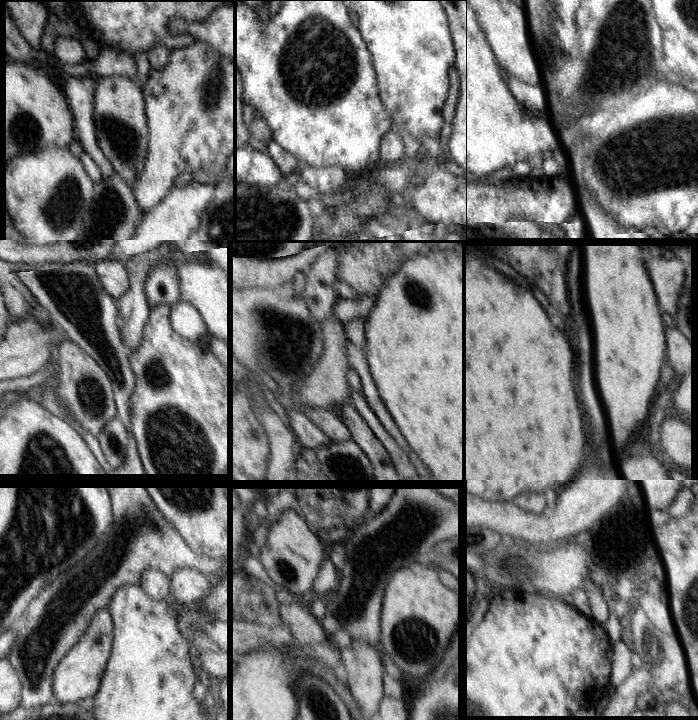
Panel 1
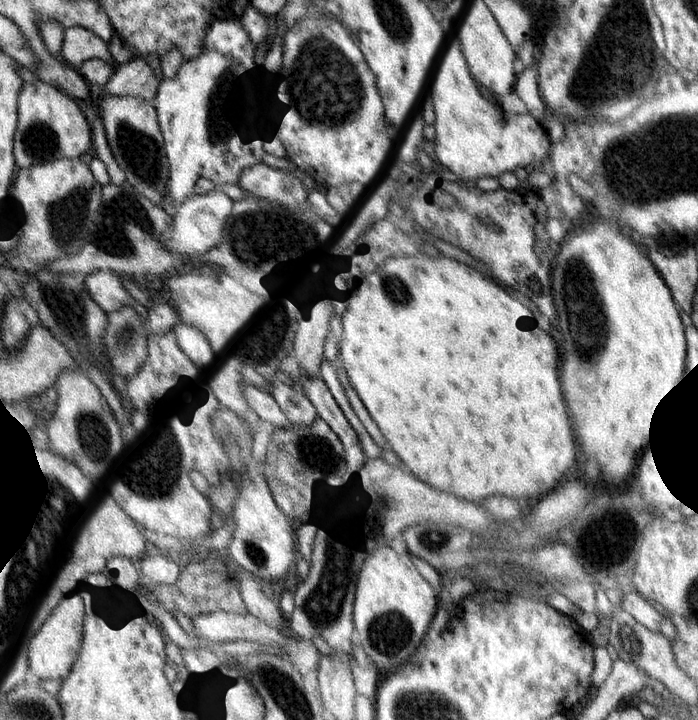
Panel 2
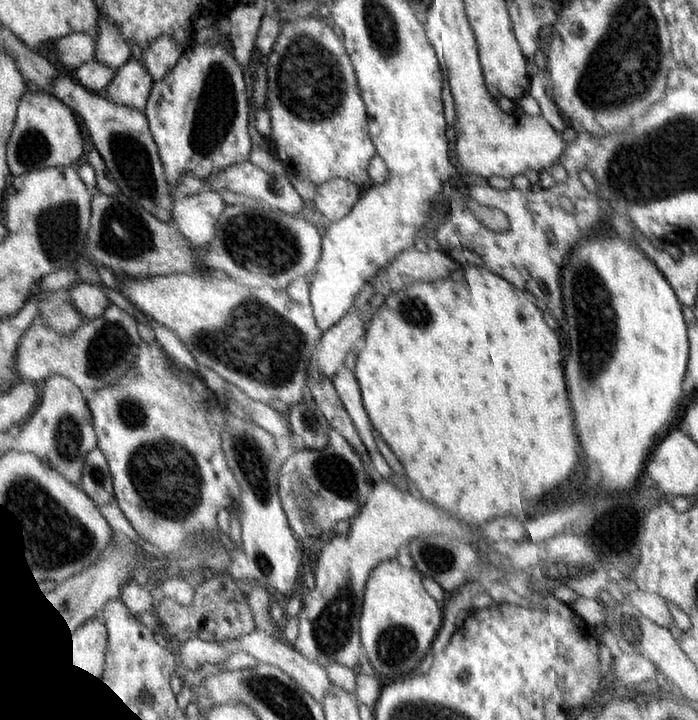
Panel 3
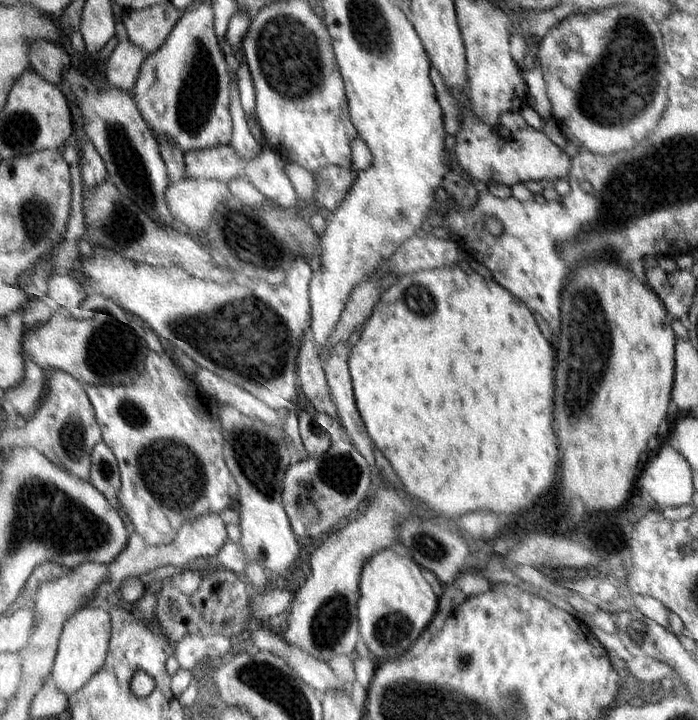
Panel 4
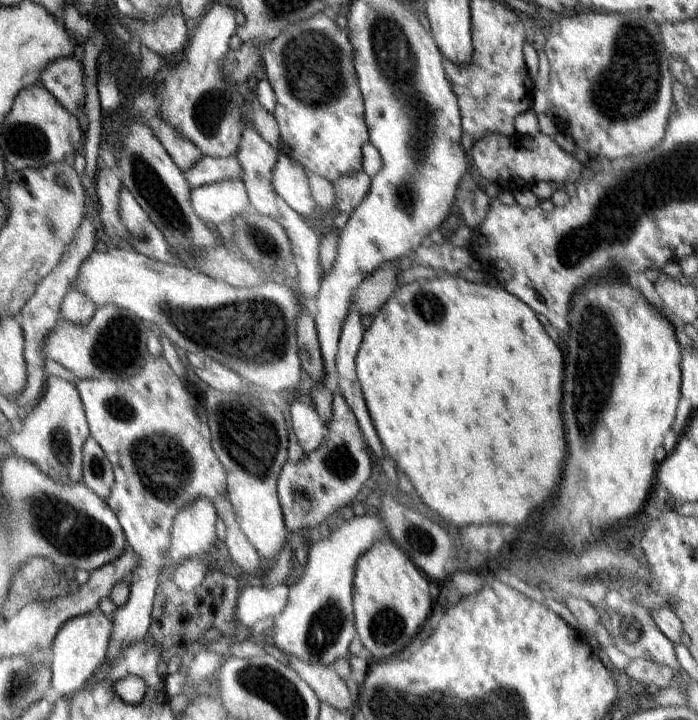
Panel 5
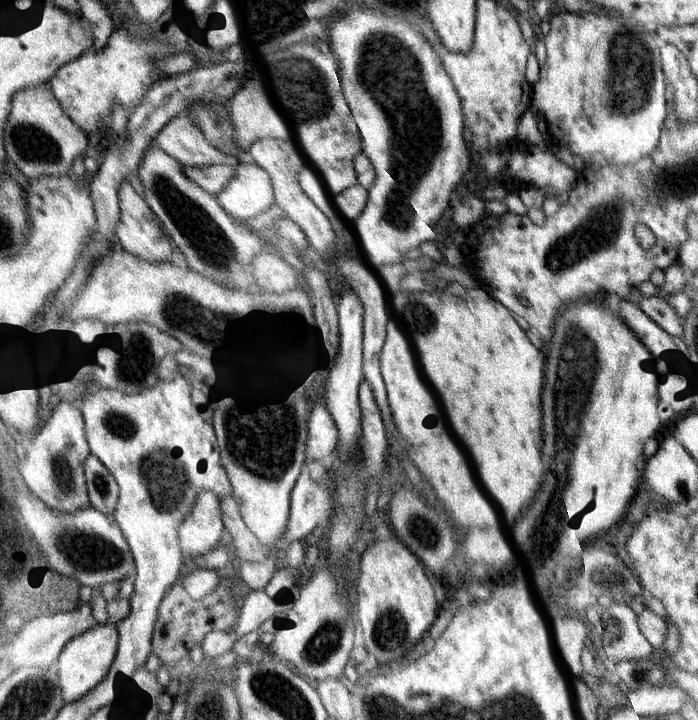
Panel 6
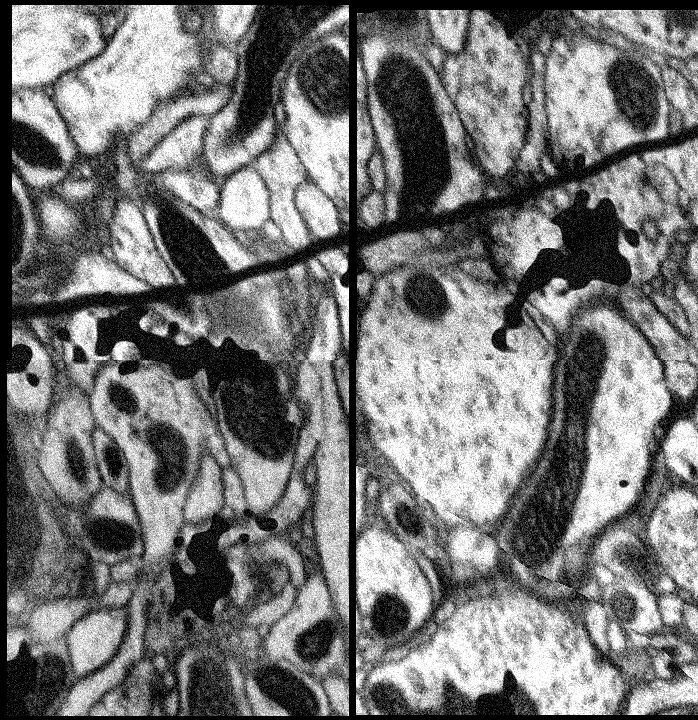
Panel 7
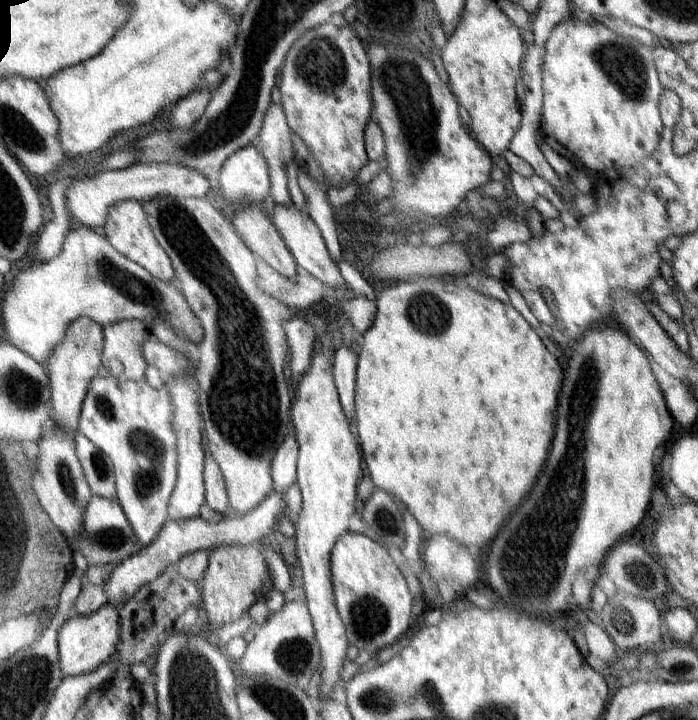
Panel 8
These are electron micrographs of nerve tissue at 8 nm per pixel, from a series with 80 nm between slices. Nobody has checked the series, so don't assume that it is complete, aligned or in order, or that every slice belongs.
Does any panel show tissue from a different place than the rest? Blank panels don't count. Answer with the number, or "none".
none

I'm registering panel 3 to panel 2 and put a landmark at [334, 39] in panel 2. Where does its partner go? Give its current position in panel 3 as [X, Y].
[321, 38]

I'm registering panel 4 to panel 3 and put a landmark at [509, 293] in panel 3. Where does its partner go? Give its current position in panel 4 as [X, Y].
[506, 298]

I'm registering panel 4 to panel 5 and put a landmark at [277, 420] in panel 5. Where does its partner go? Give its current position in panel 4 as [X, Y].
[284, 434]

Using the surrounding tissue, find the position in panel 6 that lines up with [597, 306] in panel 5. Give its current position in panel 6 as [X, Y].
[579, 311]

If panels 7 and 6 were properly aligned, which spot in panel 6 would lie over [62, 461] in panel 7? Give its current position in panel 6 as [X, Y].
[51, 487]

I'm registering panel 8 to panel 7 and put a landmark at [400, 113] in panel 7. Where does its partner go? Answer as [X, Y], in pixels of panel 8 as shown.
[398, 95]

